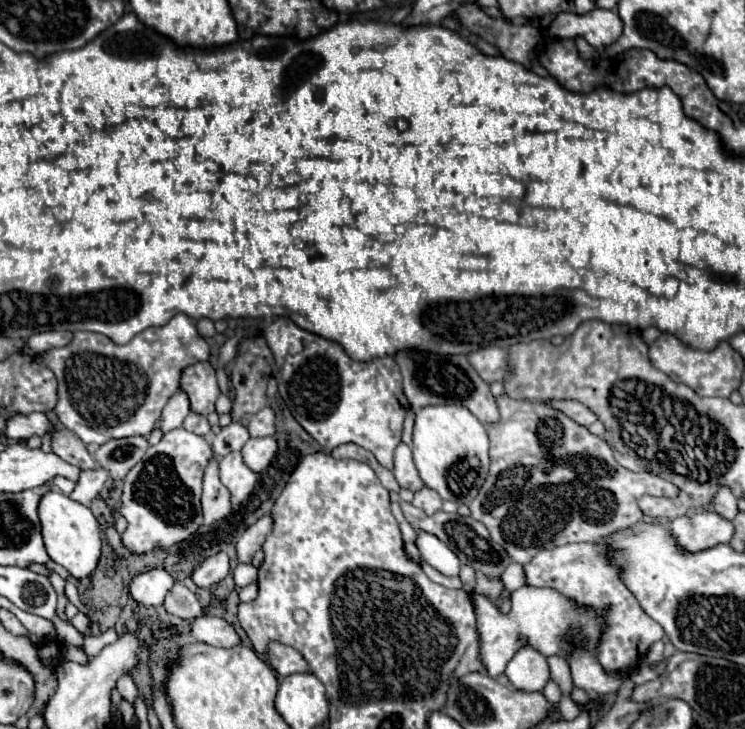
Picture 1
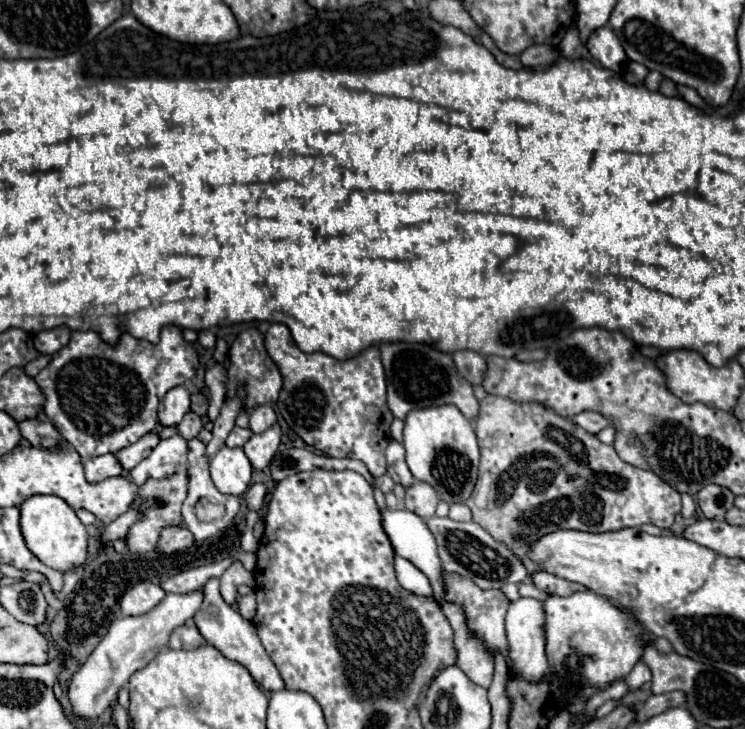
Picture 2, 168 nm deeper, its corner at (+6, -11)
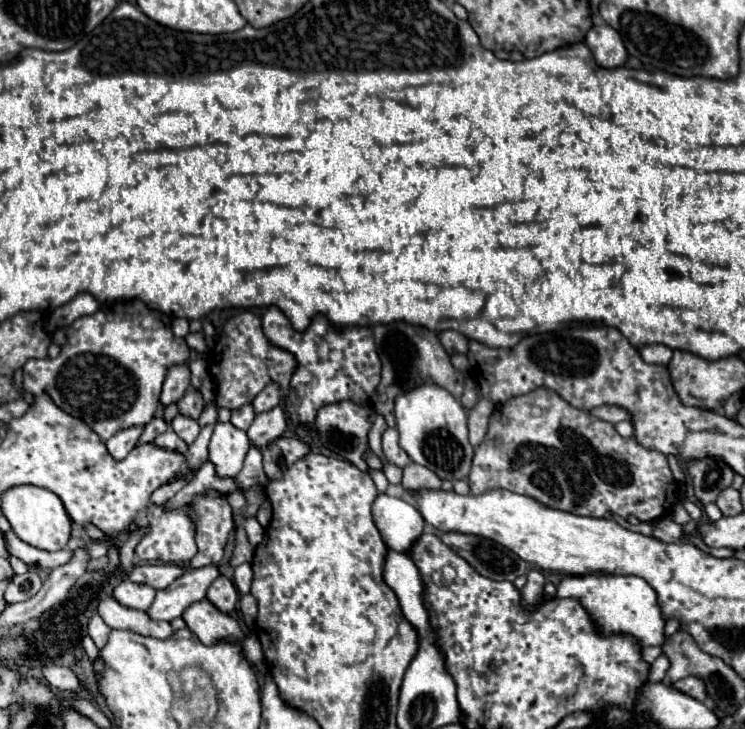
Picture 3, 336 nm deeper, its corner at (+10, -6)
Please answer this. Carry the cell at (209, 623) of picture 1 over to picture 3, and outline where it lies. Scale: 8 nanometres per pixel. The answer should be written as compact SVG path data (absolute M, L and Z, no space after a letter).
M114 597L102 599L98 603L98 615L112 629L130 629L134 633L150 635L156 639L166 639L174 633L168 621L154 621L148 617L146 611L124 607Z

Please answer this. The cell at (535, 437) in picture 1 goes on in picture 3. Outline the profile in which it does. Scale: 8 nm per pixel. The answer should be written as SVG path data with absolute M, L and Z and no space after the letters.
M540 387L528 395L508 399L492 413L488 433L476 449L468 483L474 495L490 491L494 487L504 487L514 493L530 495L548 507L584 517L620 515L626 519L628 515L636 515L640 521L652 521L664 517L670 511L670 499L672 503L676 499L676 485L668 481L670 477L672 473L666 455L656 449L642 447L640 443L636 443L634 437L620 437L612 423L596 419L590 411L576 409L560 399L556 391Z

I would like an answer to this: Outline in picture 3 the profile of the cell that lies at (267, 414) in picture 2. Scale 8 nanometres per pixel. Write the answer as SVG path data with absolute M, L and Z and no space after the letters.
M268 383L258 395L256 399L252 401L254 405L254 411L256 413L264 413L264 411L270 411L272 407L276 407L280 403L280 397L282 397L282 391L276 383Z

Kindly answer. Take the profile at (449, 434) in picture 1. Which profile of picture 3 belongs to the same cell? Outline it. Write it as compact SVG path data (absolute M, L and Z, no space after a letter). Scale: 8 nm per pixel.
M422 383L412 391L396 397L394 405L396 429L400 433L400 447L414 463L432 469L440 479L466 479L472 467L474 449L468 443L468 415L456 397L436 383Z

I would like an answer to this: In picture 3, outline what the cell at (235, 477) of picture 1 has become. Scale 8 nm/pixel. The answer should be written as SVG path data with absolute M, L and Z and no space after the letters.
M216 423L210 441L210 461L216 465L220 477L236 477L242 469L246 451L250 449L250 439L246 431L232 427L232 423Z

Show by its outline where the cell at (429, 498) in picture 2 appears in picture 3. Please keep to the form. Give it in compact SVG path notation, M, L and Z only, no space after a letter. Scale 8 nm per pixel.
M410 463L404 467L402 487L406 491L420 491L420 489L440 489L442 481L434 471L428 471L428 467L420 467L418 463Z

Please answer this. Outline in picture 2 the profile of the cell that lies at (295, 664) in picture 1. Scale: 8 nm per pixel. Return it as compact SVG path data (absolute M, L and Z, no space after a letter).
M212 578L206 586L204 586L204 602L200 606L200 610L194 616L194 622L200 630L200 634L212 644L216 646L224 656L228 656L230 660L236 660L240 664L244 664L244 668L248 668L248 672L252 674L252 678L270 692L282 690L284 688L284 680L278 672L278 668L274 666L274 662L270 660L268 652L264 650L256 628L252 626L252 622L244 620L230 604L224 604L224 598L220 596L220 582L216 578Z

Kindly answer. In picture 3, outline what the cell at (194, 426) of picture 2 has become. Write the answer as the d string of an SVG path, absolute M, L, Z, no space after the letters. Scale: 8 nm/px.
M190 387L190 389L184 393L184 397L178 401L178 411L180 411L182 415L192 417L192 419L198 419L200 413L202 413L202 409L204 409L202 393L200 393L198 389L194 389L194 387Z

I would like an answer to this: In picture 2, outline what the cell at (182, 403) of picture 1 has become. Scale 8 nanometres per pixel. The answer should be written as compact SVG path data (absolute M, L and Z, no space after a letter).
M176 386L160 400L158 420L162 426L178 426L184 414L190 410L190 392L184 386Z

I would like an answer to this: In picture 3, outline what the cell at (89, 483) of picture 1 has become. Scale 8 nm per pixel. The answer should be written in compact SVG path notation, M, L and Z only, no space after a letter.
M128 427L124 431L118 431L112 439L106 441L106 447L108 447L110 455L114 459L124 459L136 447L142 431L144 431L142 427Z

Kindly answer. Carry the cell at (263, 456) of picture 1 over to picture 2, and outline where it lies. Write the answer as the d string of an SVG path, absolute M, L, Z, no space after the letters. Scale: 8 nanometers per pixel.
M274 424L266 432L254 434L248 440L248 444L244 444L244 452L254 470L264 470L272 462L272 456L276 454L278 446L280 446L280 426Z

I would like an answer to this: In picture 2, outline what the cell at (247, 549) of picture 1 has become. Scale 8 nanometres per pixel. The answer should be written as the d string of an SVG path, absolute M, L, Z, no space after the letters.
M232 562L232 566L222 574L220 578L220 592L222 592L222 598L228 602L228 604L234 604L236 602L236 588L240 584L248 584L250 588L254 588L254 574L248 572L242 562Z

